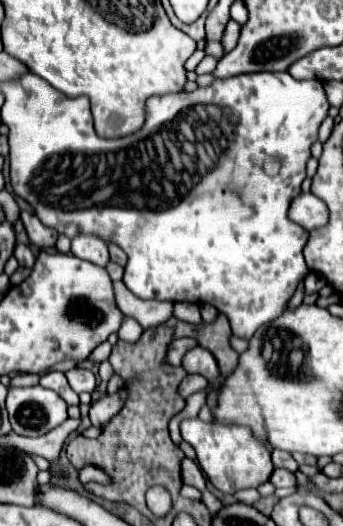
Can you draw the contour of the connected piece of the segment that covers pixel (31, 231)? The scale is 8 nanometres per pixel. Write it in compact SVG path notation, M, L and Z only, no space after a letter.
M21 212L21 220L23 220L23 226L27 230L27 236L29 236L31 244L35 244L37 248L43 248L43 250L55 246L57 232L43 226L41 220L33 212Z

